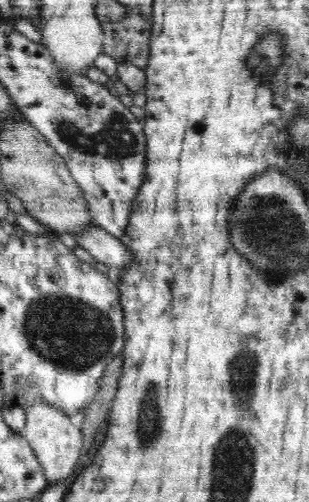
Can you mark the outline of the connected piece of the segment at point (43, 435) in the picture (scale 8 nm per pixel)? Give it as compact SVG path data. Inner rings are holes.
M34 401L34 405L30 405L24 410L26 410L26 423L22 435L29 442L40 462L48 485L74 476L80 456L83 454L83 433L77 417L66 414L43 401Z

